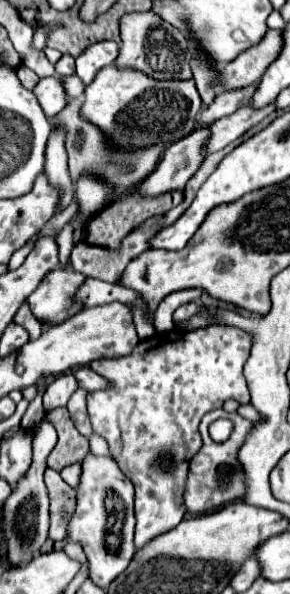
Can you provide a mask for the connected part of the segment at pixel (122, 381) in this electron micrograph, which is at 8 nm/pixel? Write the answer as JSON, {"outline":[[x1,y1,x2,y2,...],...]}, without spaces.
{"outline":[[214,324,214,326,208,326,204,330,196,330,196,332,188,332,188,330,170,330,170,332,164,332,164,334,154,334,152,338,144,340,144,342,138,342,136,348,128,354,128,356,120,356,120,358,106,358,106,360,94,360,90,364,90,368,94,372,98,372,100,376,104,376,110,386,104,388,104,390,96,390,96,392,88,392,88,398,86,398,86,404,88,404,88,414,90,414,90,422,92,422,92,428,98,436,102,436,108,446,110,446,110,454,112,458,118,462,120,470,124,472,124,476,128,480,132,480,135,490,134,499,134,512,135,512,135,534,134,543,137,548,142,548,146,542,150,542,152,538,172,530,174,526,178,526,184,518,184,484,186,484,186,476,188,476,188,466,190,466,190,460,192,456,200,450,202,446,202,440,200,440,200,432,198,432,198,424,202,420,202,416,208,412,208,410,214,410,214,408,220,408,226,400,234,398,238,402,248,402,248,384,244,382,244,362,248,360,248,354,250,354,250,348,252,348,252,334,248,334,246,330,242,328,236,328,236,326,226,326,226,324]]}

